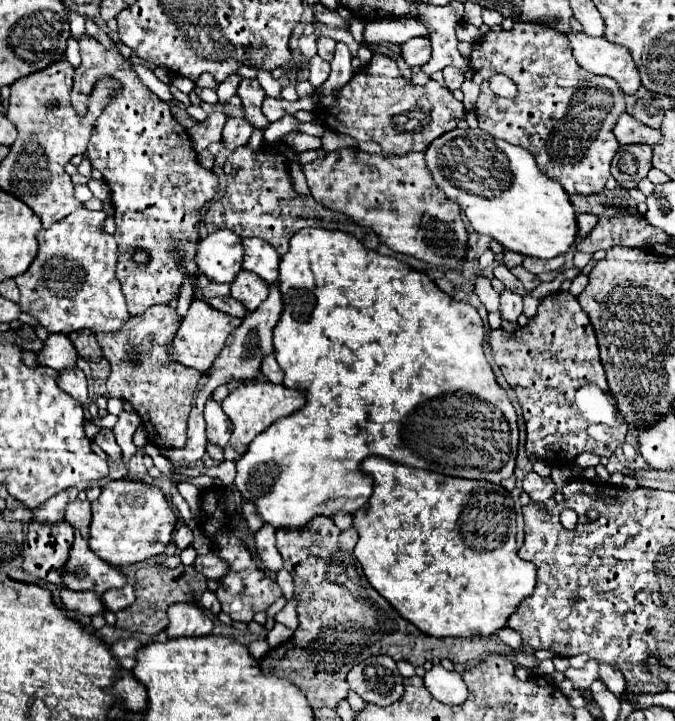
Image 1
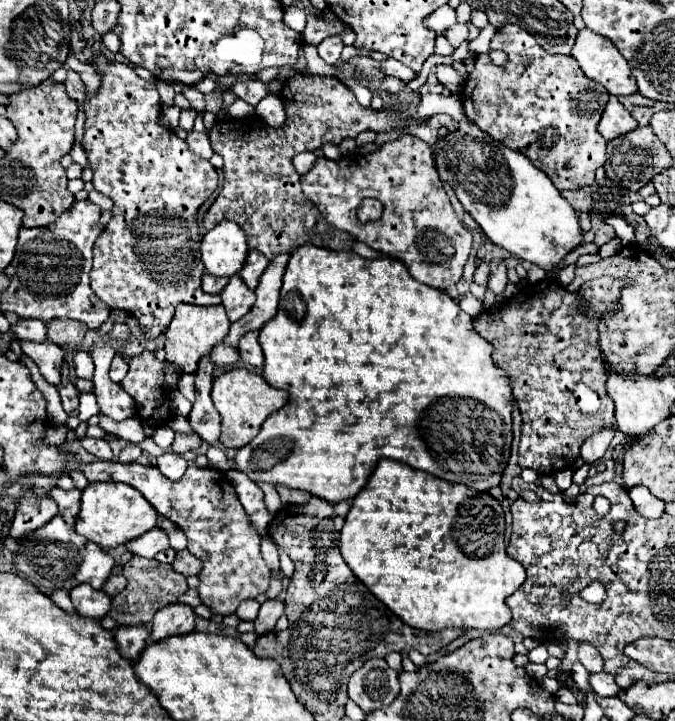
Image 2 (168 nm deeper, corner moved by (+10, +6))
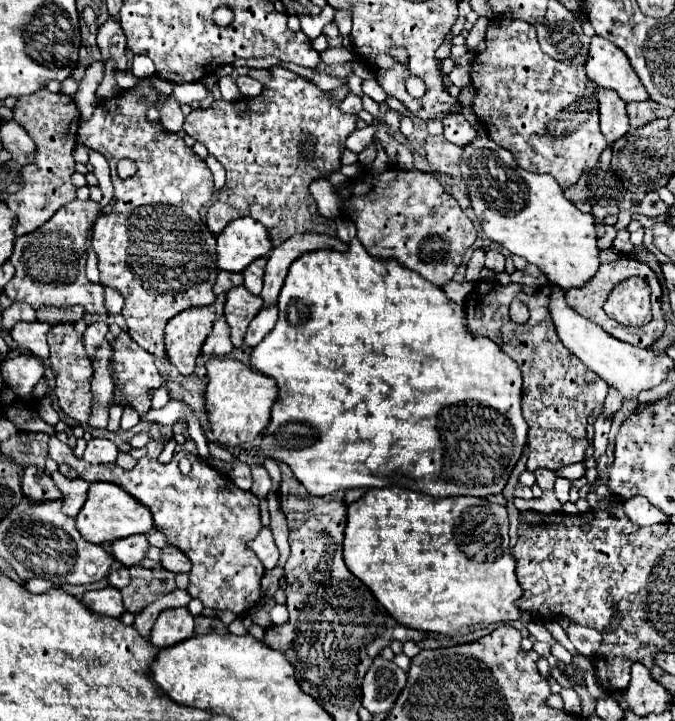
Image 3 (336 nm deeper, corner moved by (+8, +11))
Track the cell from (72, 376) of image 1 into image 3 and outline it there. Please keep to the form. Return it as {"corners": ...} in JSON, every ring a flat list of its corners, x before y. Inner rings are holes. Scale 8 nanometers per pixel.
{"corners":[[20,322,12,328,12,338,26,348,28,352,32,352,34,356,38,356,42,362,48,362,50,358,50,346,48,346,48,324,40,324,40,322]]}

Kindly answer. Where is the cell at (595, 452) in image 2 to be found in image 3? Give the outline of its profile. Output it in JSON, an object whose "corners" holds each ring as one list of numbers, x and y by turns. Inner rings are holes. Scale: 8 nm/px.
{"corners":[[610,388,610,394,608,394,606,402,604,402,604,408,602,408,602,414,600,416,612,420,618,414,620,408,622,408,622,398,620,398,620,394,614,388]]}

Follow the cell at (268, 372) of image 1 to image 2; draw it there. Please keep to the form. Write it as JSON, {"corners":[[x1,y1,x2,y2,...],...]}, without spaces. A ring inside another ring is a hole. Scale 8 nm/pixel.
{"corners":[[258,329,246,333,238,343,238,351,240,351,242,361,246,361,254,367,264,365,264,355,262,355,262,349,260,349,260,343,258,343,258,333,260,333]]}

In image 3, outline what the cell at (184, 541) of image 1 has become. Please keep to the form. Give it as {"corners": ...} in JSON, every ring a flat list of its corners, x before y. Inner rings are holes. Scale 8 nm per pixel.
{"corners":[[134,534,134,536,128,536,128,538,114,540,112,556,116,560,120,560,122,564,132,566,132,564,138,564,140,560,146,558,148,548,150,548,150,544,148,544,146,534]]}

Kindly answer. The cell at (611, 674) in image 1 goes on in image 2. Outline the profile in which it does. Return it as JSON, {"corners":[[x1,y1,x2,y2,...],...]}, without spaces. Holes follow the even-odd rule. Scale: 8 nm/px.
{"corners":[[578,643,578,657,582,661,582,665,586,667,586,671,602,671,602,657,598,653,598,649,590,643]]}

